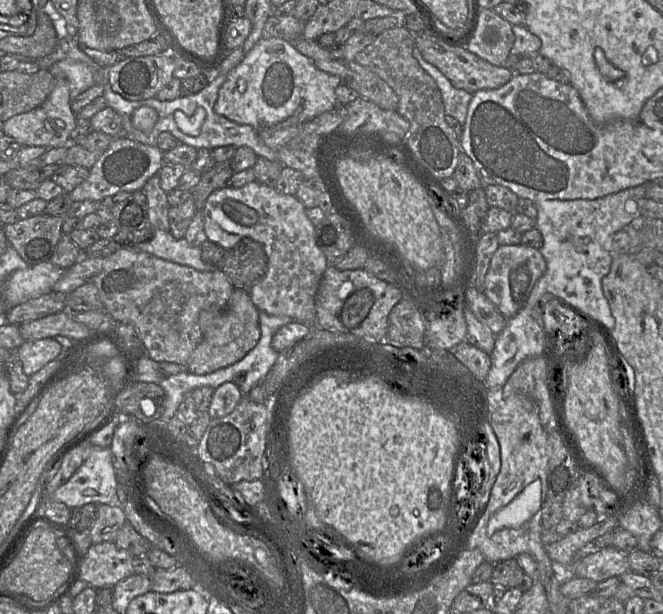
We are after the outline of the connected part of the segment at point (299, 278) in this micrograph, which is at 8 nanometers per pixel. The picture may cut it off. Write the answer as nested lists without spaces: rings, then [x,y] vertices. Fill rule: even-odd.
[[[256,180],[240,188],[226,186],[209,195],[203,217],[207,239],[224,249],[232,249],[244,238],[251,238],[264,248],[269,260],[267,273],[249,289],[259,311],[291,317],[308,327],[317,326],[316,294],[328,261],[316,243],[316,227],[295,195],[279,193]]]

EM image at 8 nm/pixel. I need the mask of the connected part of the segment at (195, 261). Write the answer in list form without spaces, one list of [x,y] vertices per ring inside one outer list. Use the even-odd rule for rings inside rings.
[[[156,229],[150,240],[132,247],[201,272],[212,272],[219,269],[219,266],[209,265],[202,260],[200,247],[191,246],[185,238],[175,239],[167,231]]]

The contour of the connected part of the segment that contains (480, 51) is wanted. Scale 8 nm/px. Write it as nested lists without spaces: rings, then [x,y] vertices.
[[[481,9],[474,36],[466,48],[492,65],[505,67],[514,41],[508,21],[493,9]]]

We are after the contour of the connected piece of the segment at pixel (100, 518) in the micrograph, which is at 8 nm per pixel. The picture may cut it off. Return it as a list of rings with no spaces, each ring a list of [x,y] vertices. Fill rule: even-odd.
[[[107,504],[98,505],[97,518],[90,529],[92,543],[115,542],[119,529],[126,522],[123,509]]]

